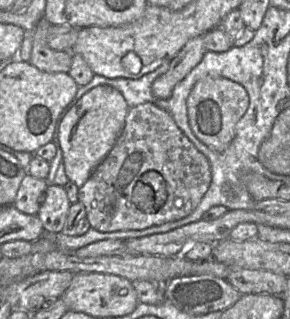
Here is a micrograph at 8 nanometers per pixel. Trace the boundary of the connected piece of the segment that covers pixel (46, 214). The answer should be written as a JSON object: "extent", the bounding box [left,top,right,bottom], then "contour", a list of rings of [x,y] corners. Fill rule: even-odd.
{"extent":[37,184,70,234],"contour":[[[48,184],[45,200],[40,205],[37,216],[43,224],[45,233],[57,234],[65,231],[70,201],[63,186]]]}

